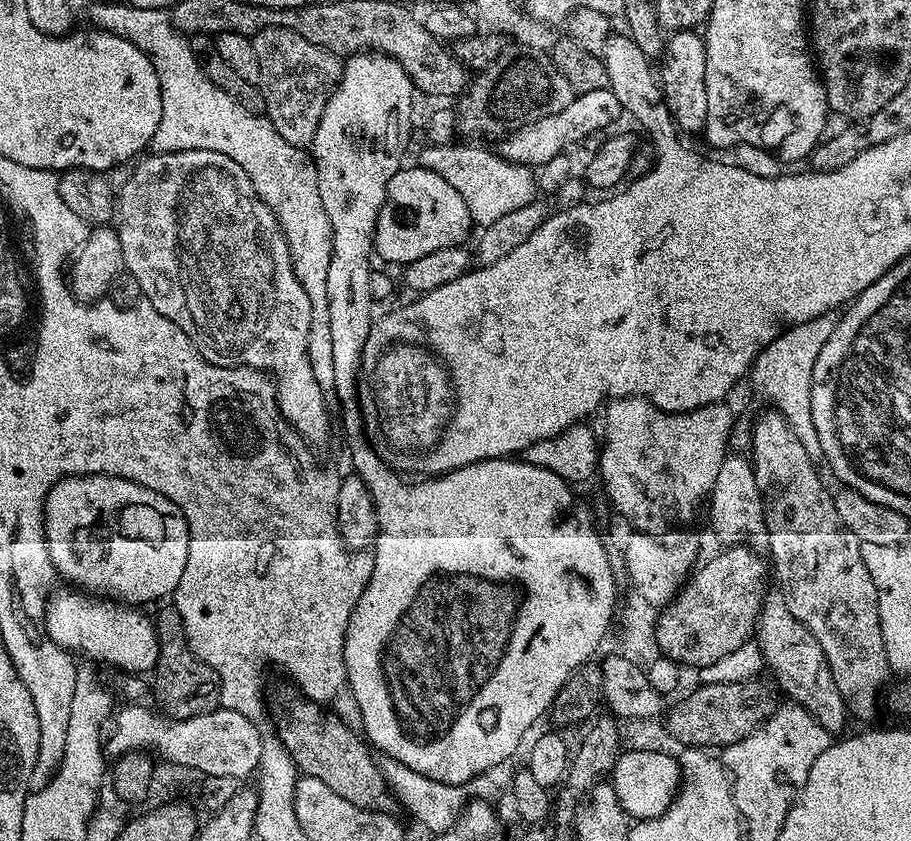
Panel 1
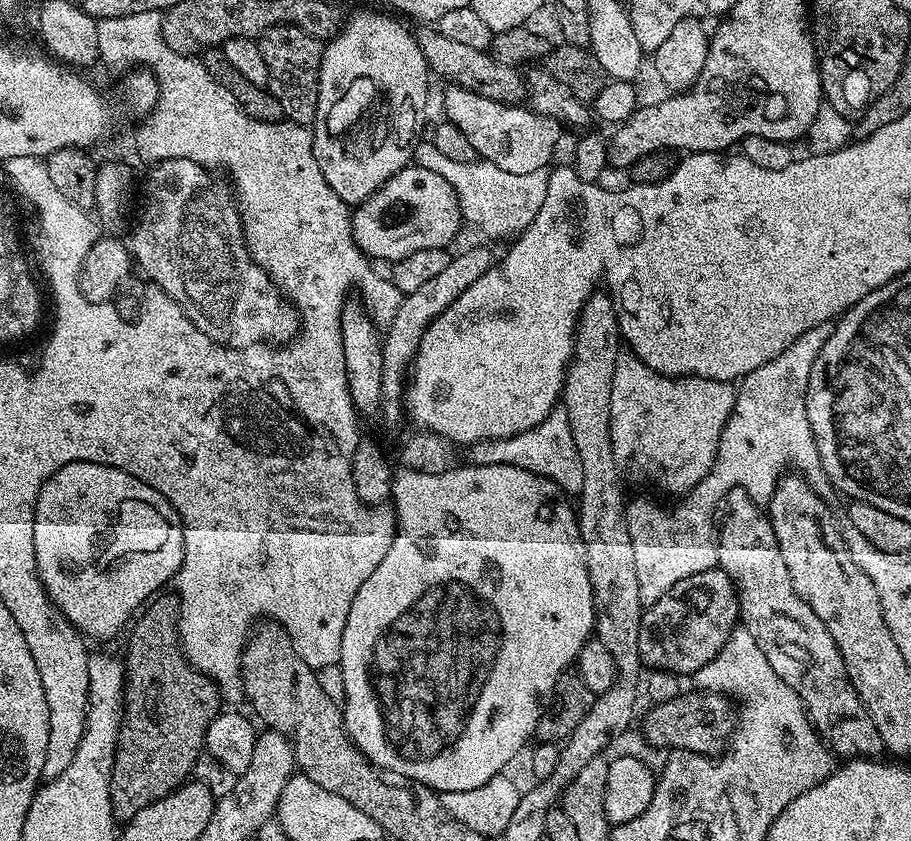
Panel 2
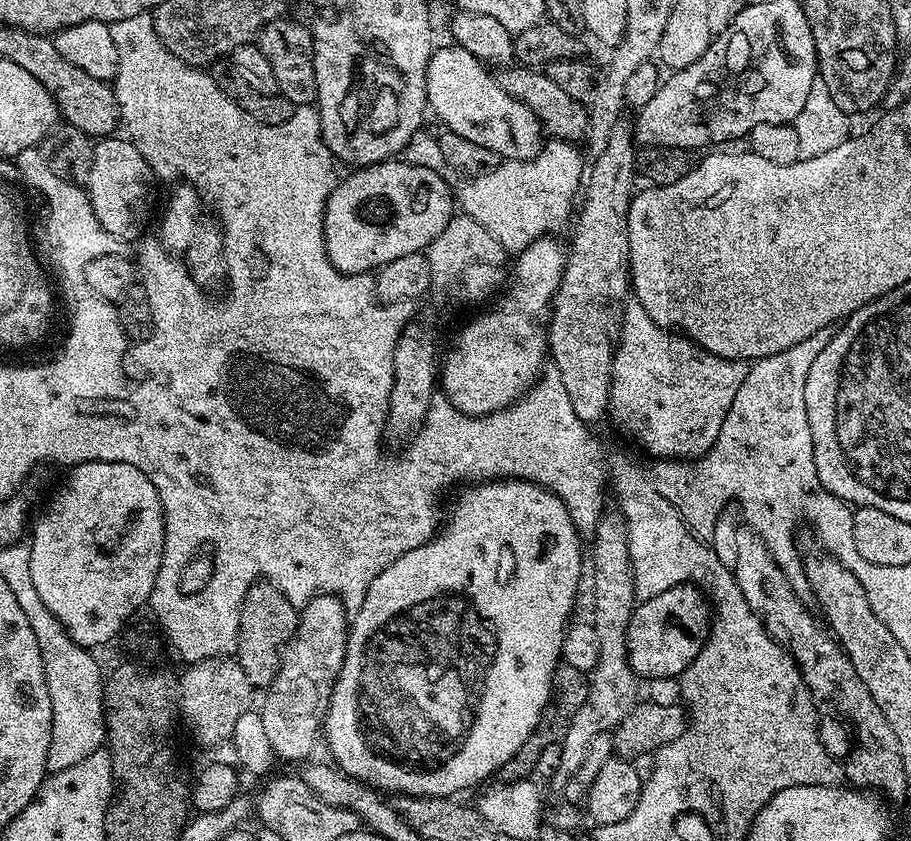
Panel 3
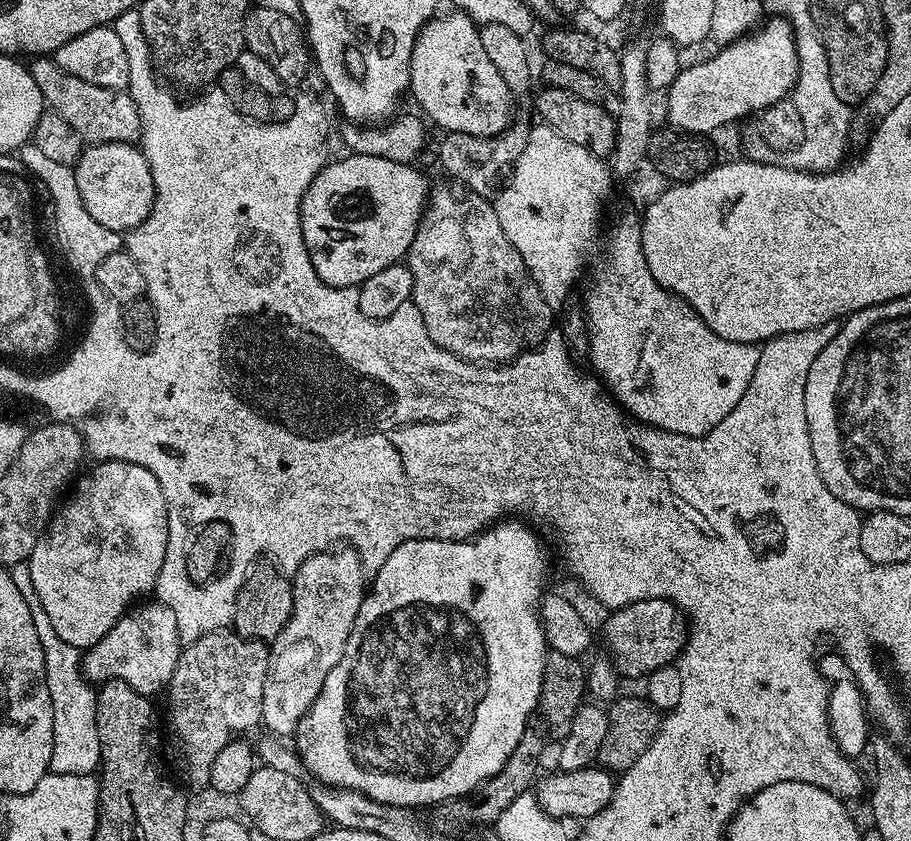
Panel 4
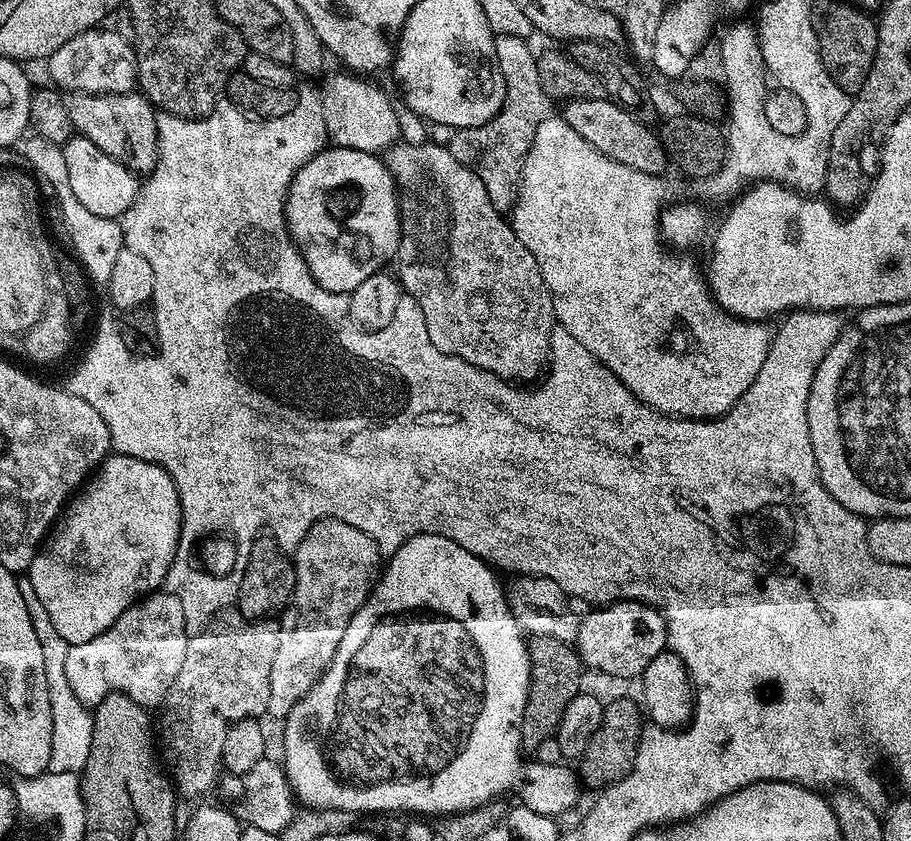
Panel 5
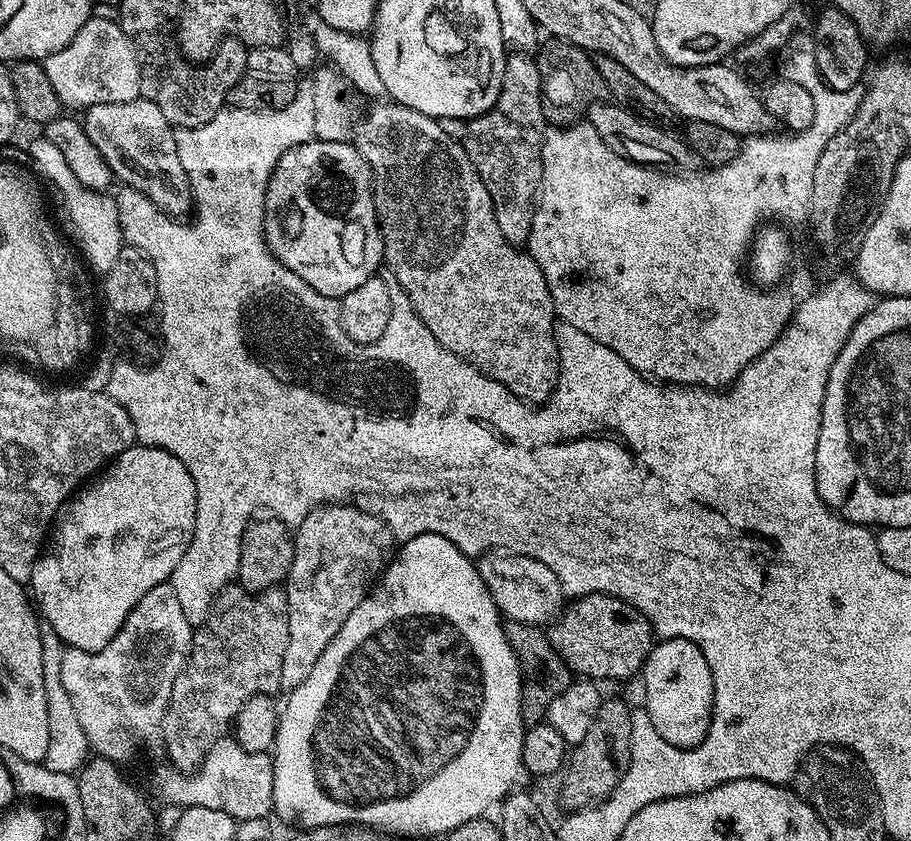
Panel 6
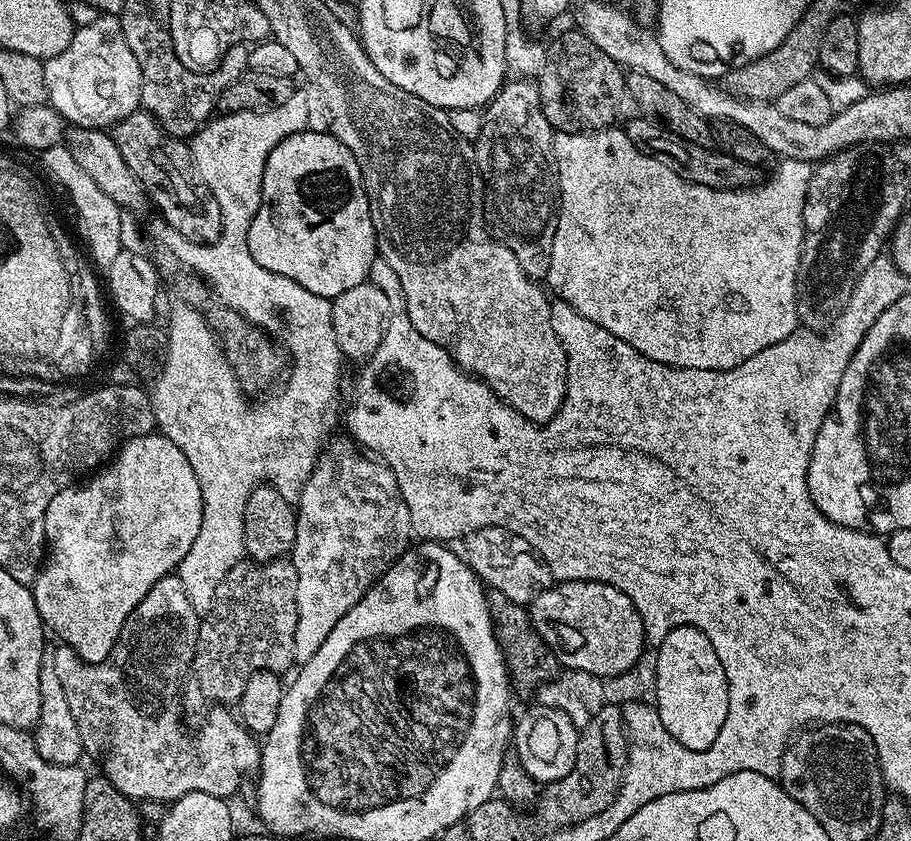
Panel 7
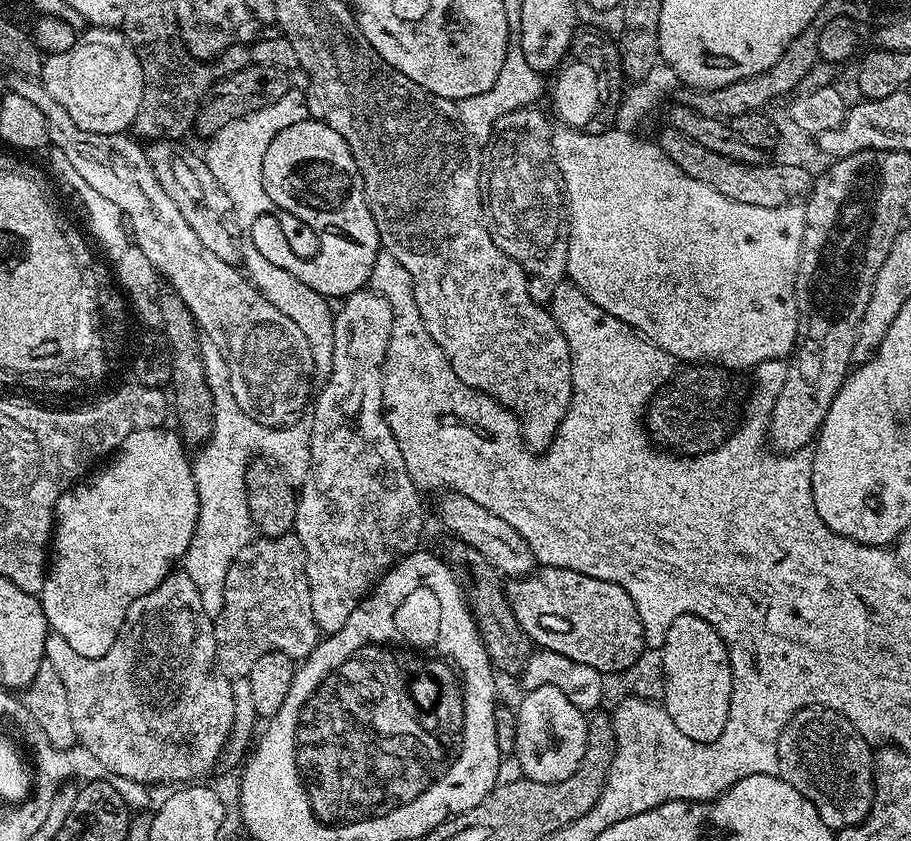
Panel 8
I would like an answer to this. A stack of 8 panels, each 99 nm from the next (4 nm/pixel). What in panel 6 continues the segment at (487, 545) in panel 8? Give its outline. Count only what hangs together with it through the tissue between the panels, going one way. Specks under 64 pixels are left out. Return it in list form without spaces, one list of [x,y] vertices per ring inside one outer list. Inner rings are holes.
[[[493,550],[479,557],[478,567],[482,582],[486,582],[486,590],[490,590],[497,608],[500,609],[501,617],[544,626],[561,615],[566,597],[558,582],[558,574],[554,574],[550,566],[542,566],[542,562],[529,556]]]

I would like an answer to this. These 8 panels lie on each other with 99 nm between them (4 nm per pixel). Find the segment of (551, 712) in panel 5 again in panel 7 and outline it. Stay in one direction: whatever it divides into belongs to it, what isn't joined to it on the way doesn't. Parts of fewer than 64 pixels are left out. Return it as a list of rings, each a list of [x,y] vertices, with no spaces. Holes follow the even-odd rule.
[[[489,591],[488,609],[492,619],[494,638],[502,650],[502,658],[508,667],[508,678],[515,695],[535,697],[543,684],[549,684],[558,675],[556,655],[542,642],[542,634],[534,630],[534,622],[529,609],[523,604],[515,604],[506,594]]]

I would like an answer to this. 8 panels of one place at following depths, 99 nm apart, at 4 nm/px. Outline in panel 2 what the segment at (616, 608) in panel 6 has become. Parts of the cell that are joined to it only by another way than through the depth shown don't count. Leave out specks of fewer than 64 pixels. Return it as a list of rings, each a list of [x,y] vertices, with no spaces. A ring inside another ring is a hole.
[[[720,567],[681,576],[658,602],[644,609],[638,630],[640,659],[649,669],[675,672],[681,678],[691,677],[726,646],[739,620],[740,593]]]

